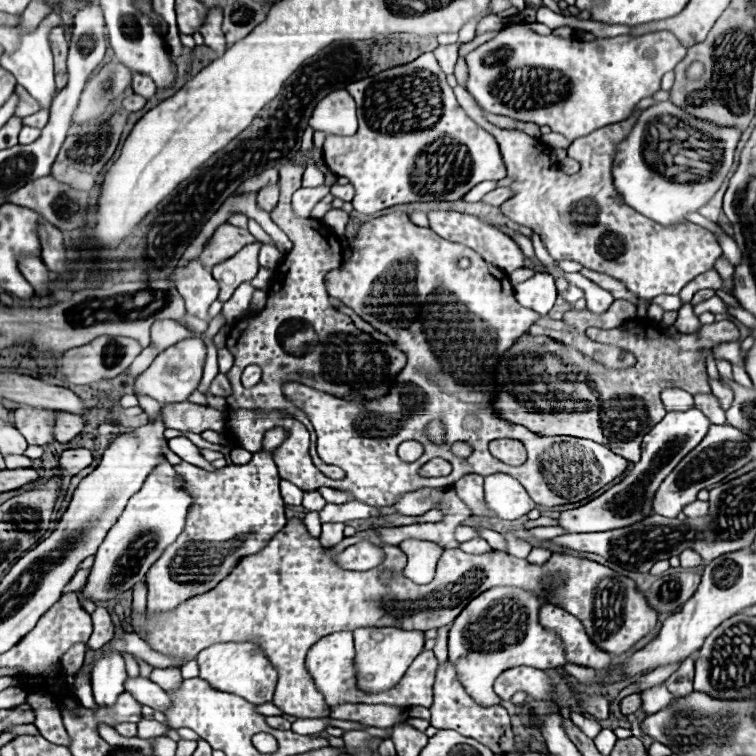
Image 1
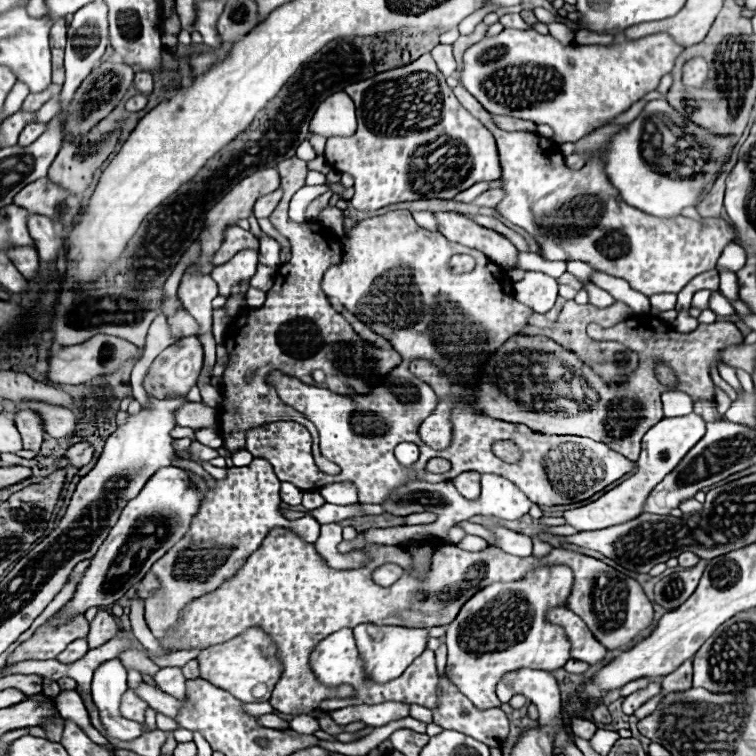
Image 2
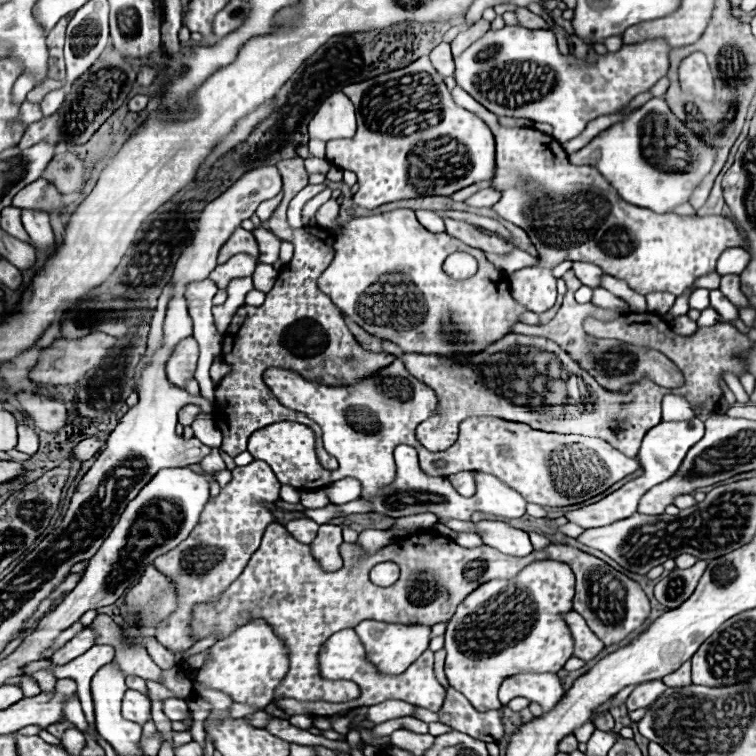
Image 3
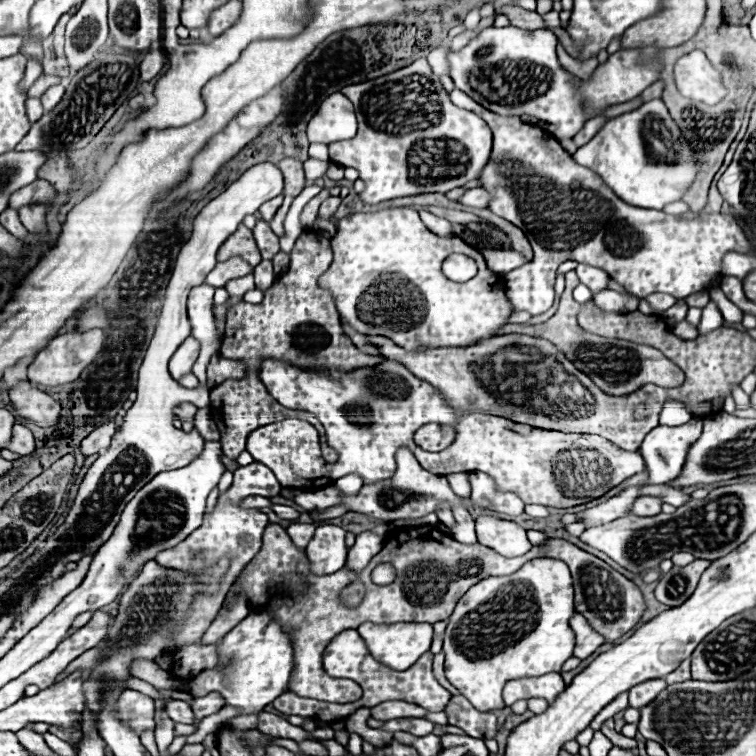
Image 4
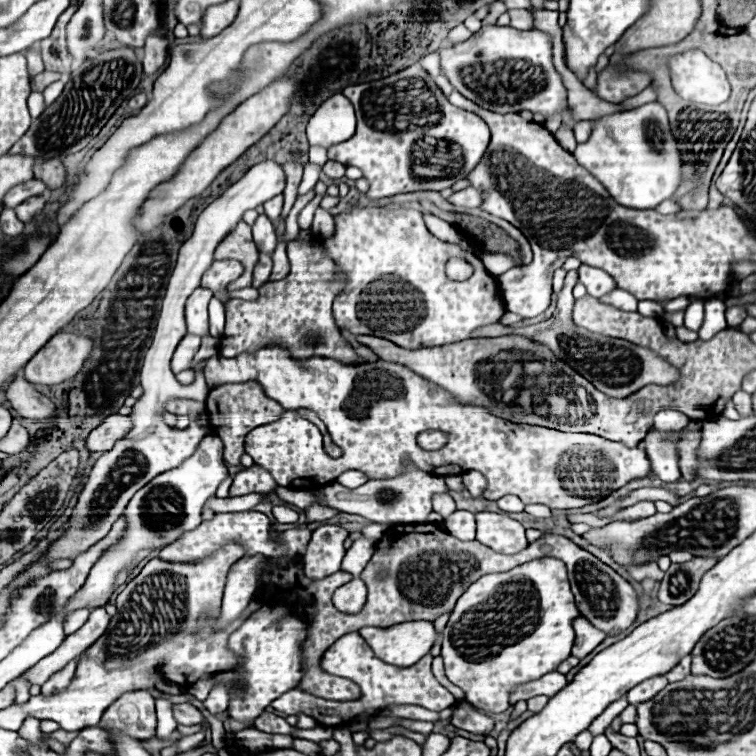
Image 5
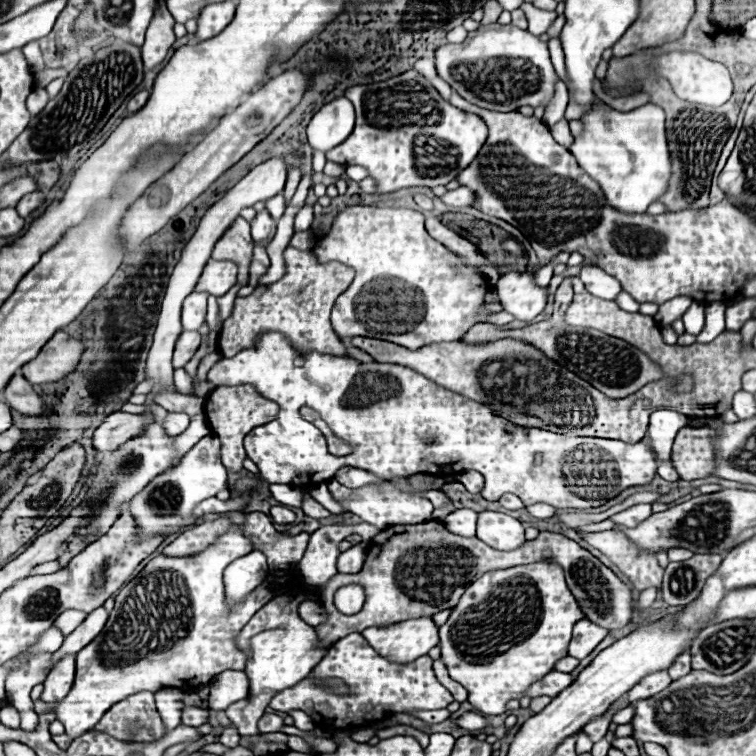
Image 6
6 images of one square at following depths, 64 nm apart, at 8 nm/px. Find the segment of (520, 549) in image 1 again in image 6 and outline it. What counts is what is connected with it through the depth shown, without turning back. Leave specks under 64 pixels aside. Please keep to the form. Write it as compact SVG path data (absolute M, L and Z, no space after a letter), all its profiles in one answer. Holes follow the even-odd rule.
M484 510L478 514L478 532L476 536L484 542L490 544L496 550L514 550L520 548L522 542L526 542L524 538L524 526L502 512L492 512L492 510Z

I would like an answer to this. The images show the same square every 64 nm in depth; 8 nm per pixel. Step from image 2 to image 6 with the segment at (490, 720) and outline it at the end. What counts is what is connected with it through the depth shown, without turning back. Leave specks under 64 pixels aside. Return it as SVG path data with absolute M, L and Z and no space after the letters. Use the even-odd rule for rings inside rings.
M464 712L464 714L456 720L456 724L458 724L460 728L464 728L464 730L470 730L470 732L484 730L484 728L488 726L486 718L484 718L482 714L478 714L478 712Z

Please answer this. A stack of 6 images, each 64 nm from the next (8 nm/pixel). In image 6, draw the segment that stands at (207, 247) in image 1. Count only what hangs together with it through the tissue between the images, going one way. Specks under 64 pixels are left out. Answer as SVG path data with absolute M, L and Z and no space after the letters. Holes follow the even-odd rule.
M238 218L226 230L226 236L222 236L222 240L218 240L218 244L214 246L212 258L236 262L240 268L238 286L246 286L248 268L252 262L252 250L254 250L254 242L250 238L250 224L244 218Z

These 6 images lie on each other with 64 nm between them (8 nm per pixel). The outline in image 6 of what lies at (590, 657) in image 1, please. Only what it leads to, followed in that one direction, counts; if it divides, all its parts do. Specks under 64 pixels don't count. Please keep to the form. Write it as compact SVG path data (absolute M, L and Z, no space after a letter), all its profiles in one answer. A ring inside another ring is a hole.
M586 618L578 620L578 624L574 624L574 636L568 646L568 656L574 656L578 660L586 658L604 640L606 634L608 634L606 628L600 628Z

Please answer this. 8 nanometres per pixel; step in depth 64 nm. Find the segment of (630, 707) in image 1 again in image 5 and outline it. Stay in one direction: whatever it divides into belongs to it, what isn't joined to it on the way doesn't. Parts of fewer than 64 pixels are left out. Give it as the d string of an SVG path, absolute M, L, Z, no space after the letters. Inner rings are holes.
M654 676L654 678L650 678L650 680L644 680L642 684L634 686L634 688L626 694L626 696L628 696L628 702L634 704L634 706L638 706L638 704L642 704L642 702L654 698L666 684L668 684L666 676Z

